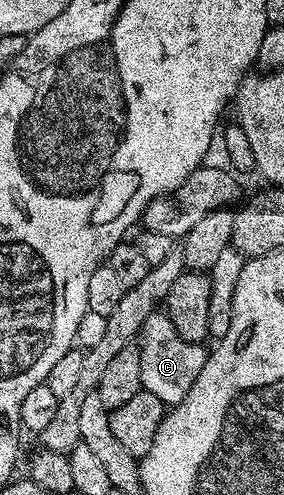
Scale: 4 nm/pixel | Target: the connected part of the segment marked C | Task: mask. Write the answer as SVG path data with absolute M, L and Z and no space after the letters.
M163 310L153 311L145 318L137 346L141 358L142 391L156 395L165 406L181 403L185 394L189 394L193 382L197 382L201 366L205 366L208 349L203 344L185 342Z

